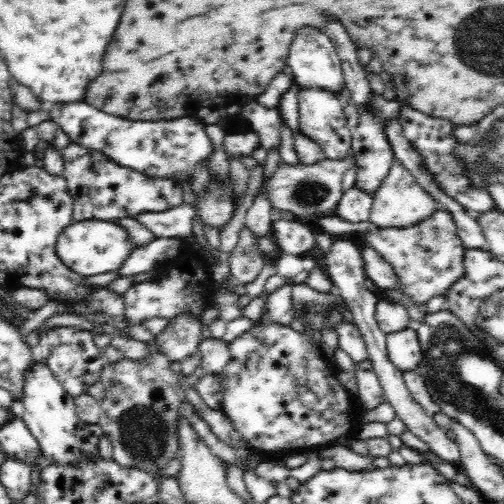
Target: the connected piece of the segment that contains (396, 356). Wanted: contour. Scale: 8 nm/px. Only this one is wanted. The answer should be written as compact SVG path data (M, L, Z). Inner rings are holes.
M408 326L402 332L388 334L386 336L386 348L388 348L390 362L396 368L400 368L402 372L404 370L416 370L424 358L422 344L420 344L418 334L416 334L416 326Z

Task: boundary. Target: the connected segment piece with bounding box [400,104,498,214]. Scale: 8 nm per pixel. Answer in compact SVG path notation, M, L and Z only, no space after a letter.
M404 104L400 108L400 124L404 128L404 136L408 138L410 146L420 152L420 156L426 162L426 168L434 174L436 182L444 188L444 192L450 198L454 198L468 212L472 210L472 212L478 212L478 214L486 214L486 212L498 210L498 206L496 206L496 202L494 202L494 198L490 196L488 190L478 190L478 188L470 186L470 180L466 178L466 174L462 170L462 164L454 158L452 152L454 152L458 140L454 136L450 136L450 132L456 128L452 122L448 122L444 118L430 118L428 114L422 114L422 112L410 108L408 104Z

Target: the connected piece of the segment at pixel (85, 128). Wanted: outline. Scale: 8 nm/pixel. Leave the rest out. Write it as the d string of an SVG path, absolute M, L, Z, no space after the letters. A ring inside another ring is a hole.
M82 100L54 104L50 108L50 124L56 124L70 138L70 144L102 152L120 168L132 168L156 180L174 180L180 186L192 184L198 170L210 160L214 152L212 140L206 134L206 124L200 124L194 116L140 122L112 116Z

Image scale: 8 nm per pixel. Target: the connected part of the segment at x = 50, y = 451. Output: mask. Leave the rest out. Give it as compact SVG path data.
M34 364L32 370L26 372L26 386L24 386L24 414L22 422L26 424L28 432L38 440L40 454L44 456L50 466L74 468L82 462L88 462L92 456L100 456L100 440L104 438L102 428L90 426L78 418L74 398L58 384L52 370L42 364Z

